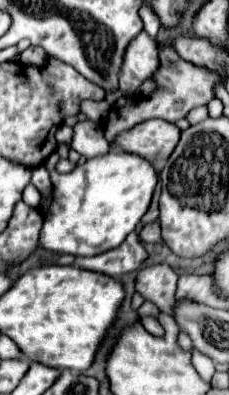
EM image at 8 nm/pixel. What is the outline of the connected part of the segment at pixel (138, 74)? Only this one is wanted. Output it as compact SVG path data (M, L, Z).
M140 32L134 36L126 48L122 74L120 74L120 90L126 94L134 94L144 80L148 80L158 68L158 44L148 32Z

